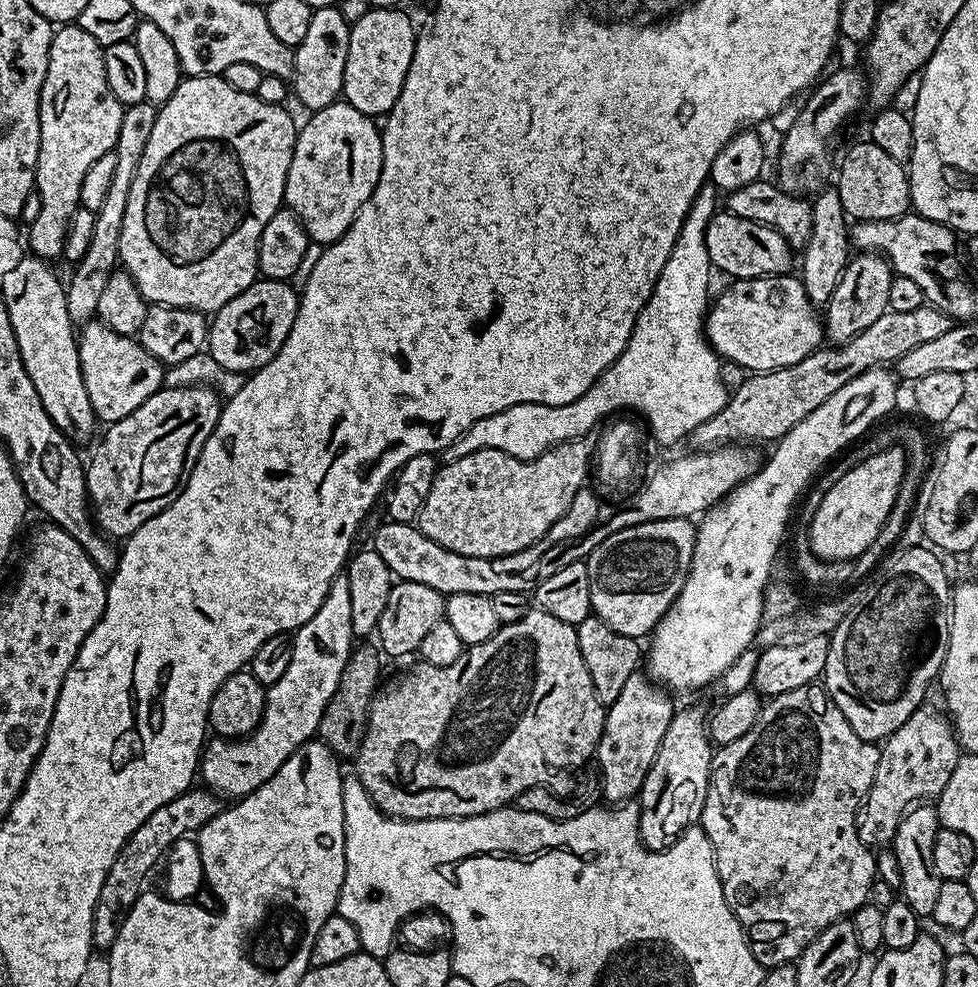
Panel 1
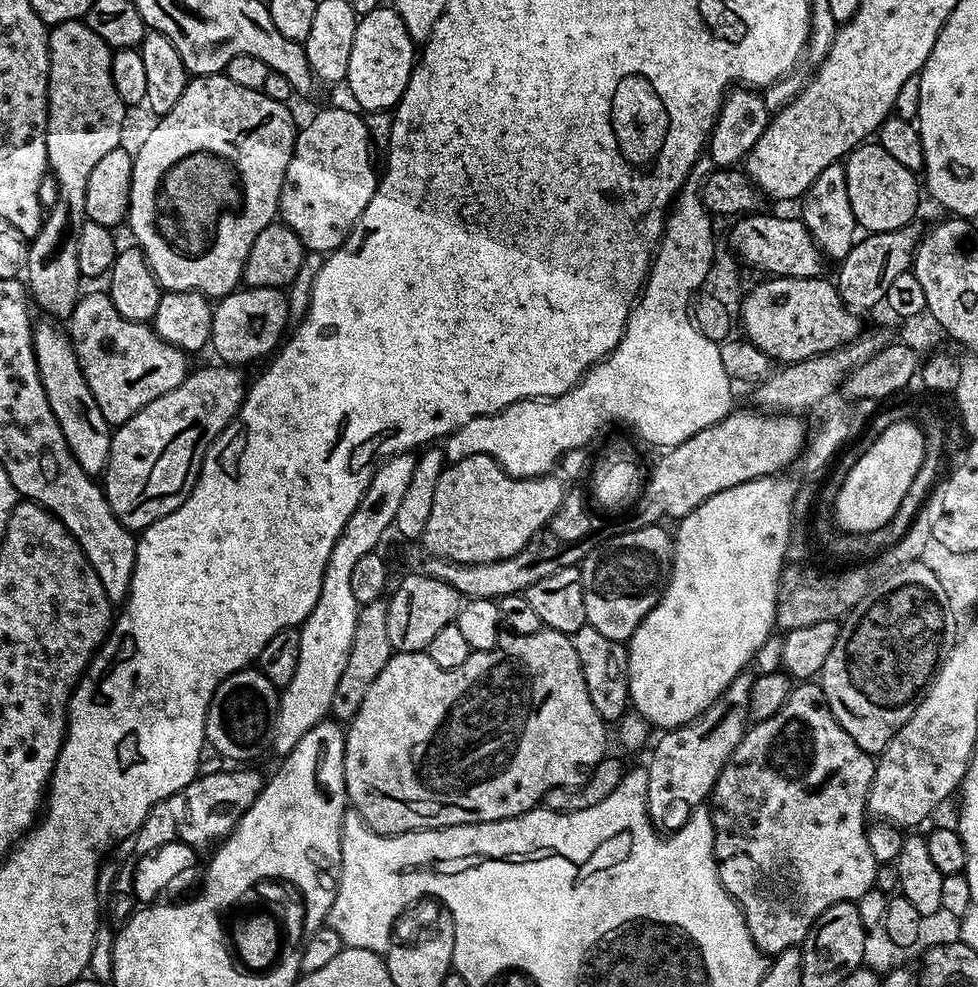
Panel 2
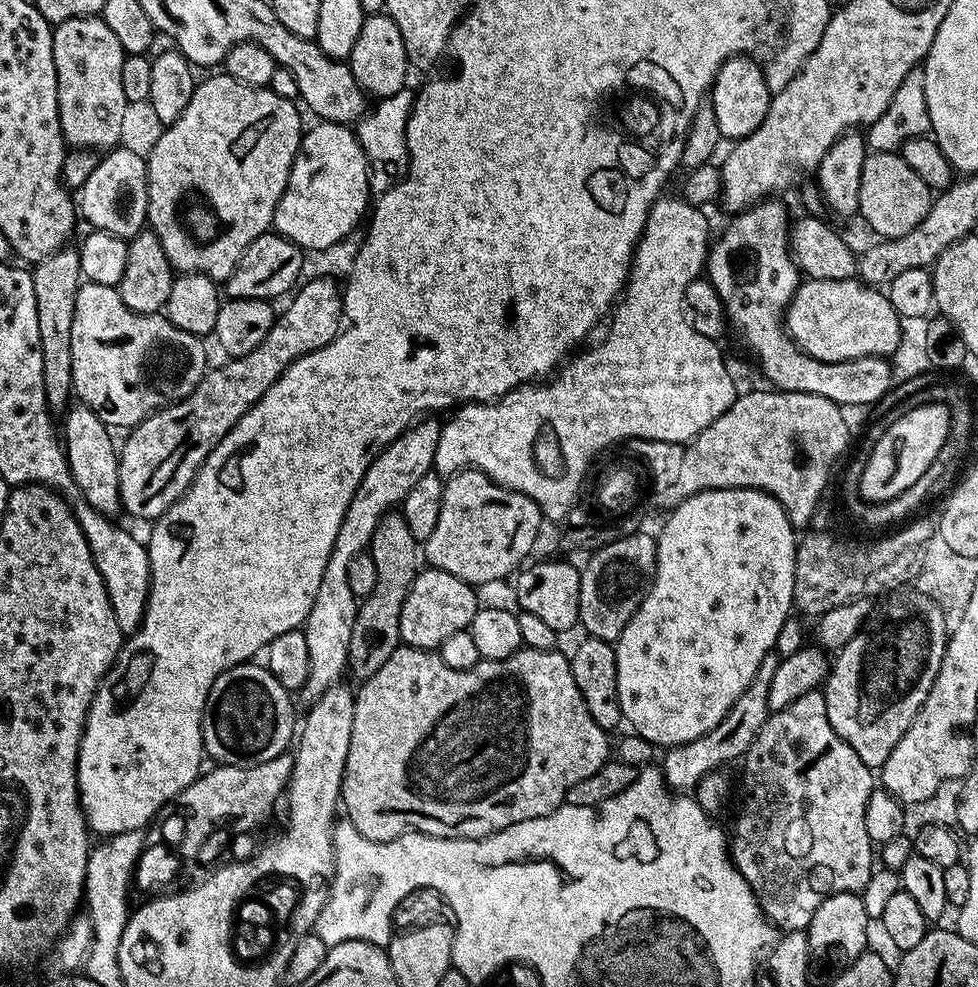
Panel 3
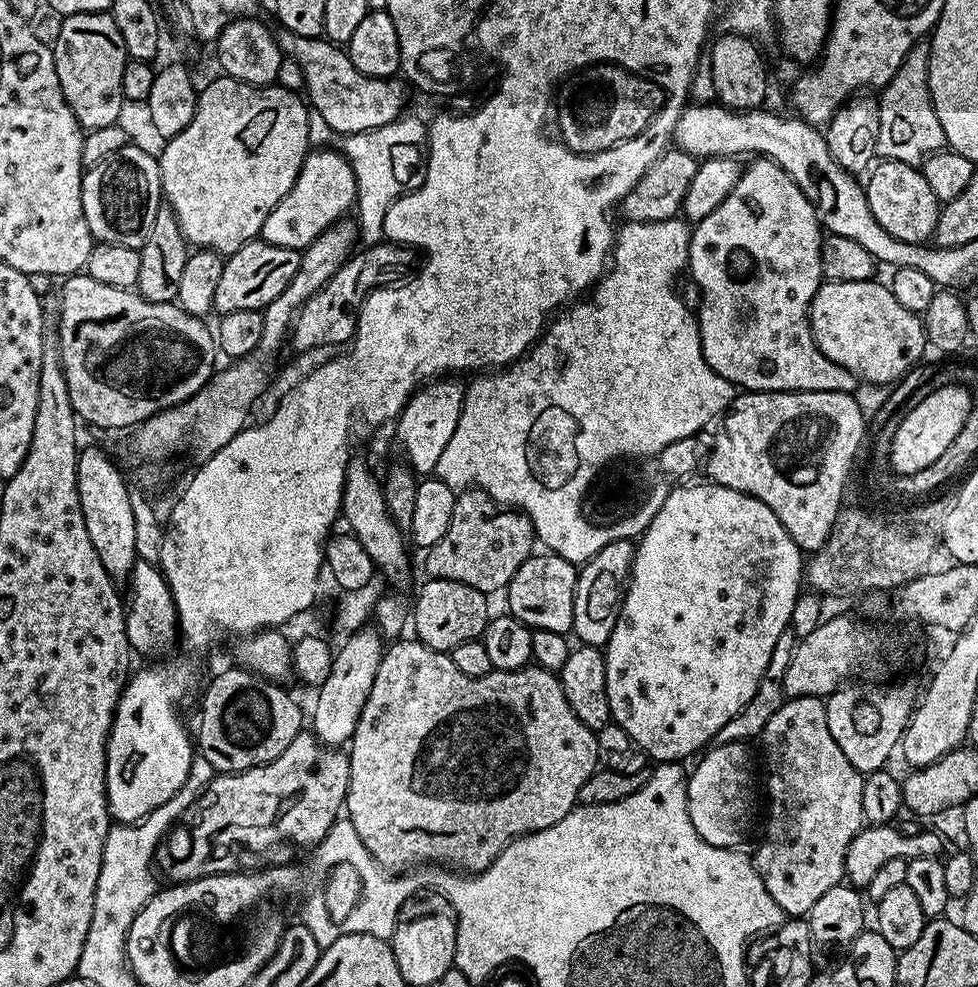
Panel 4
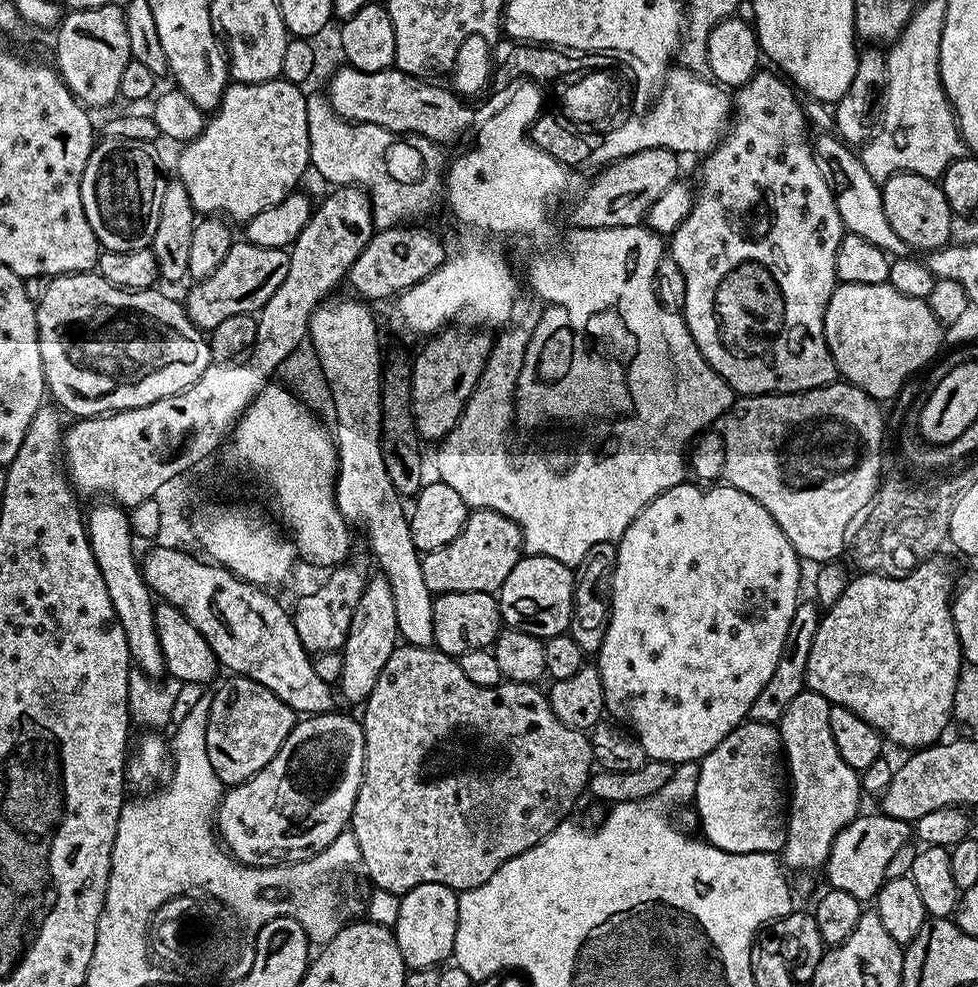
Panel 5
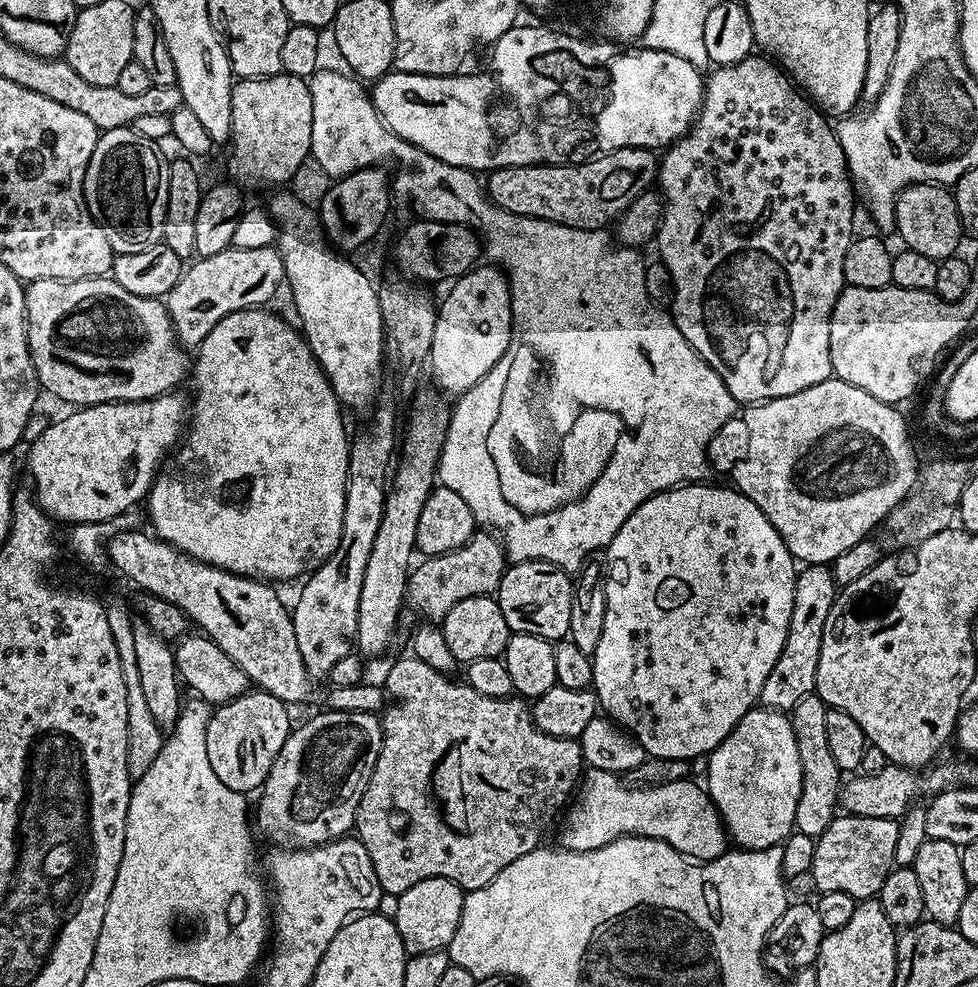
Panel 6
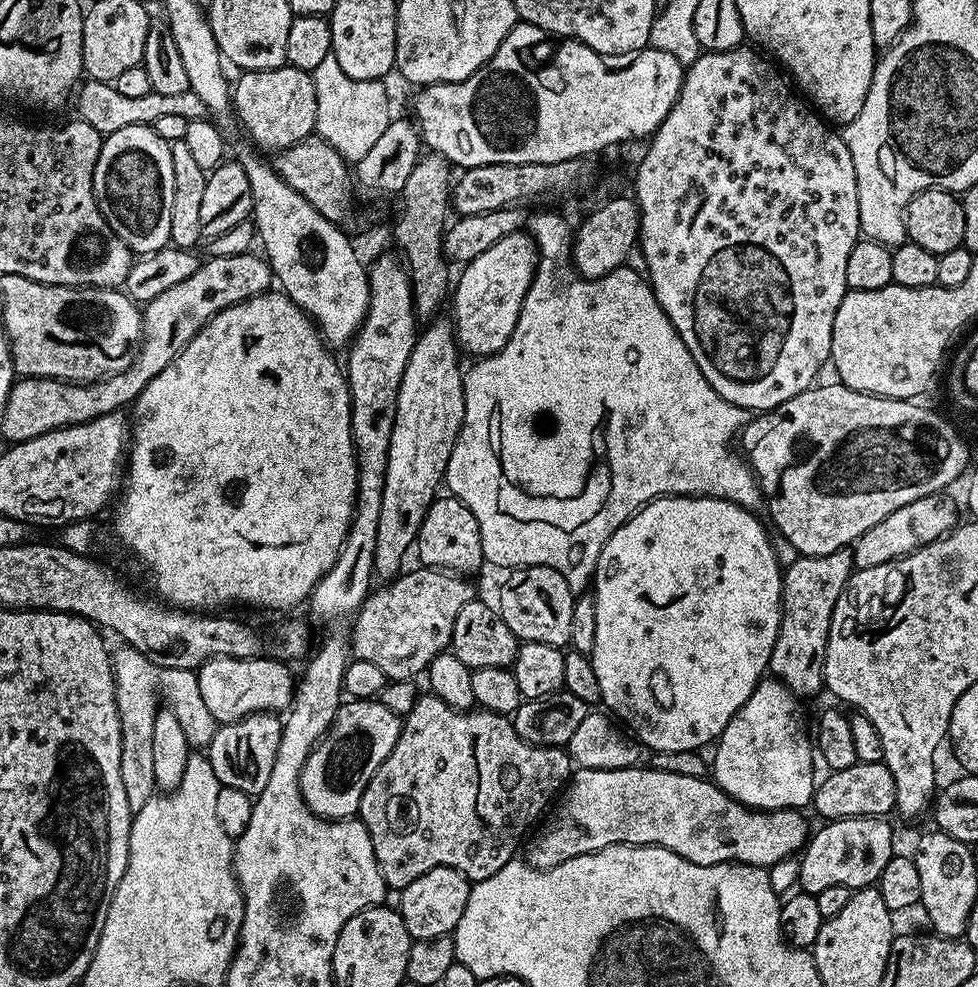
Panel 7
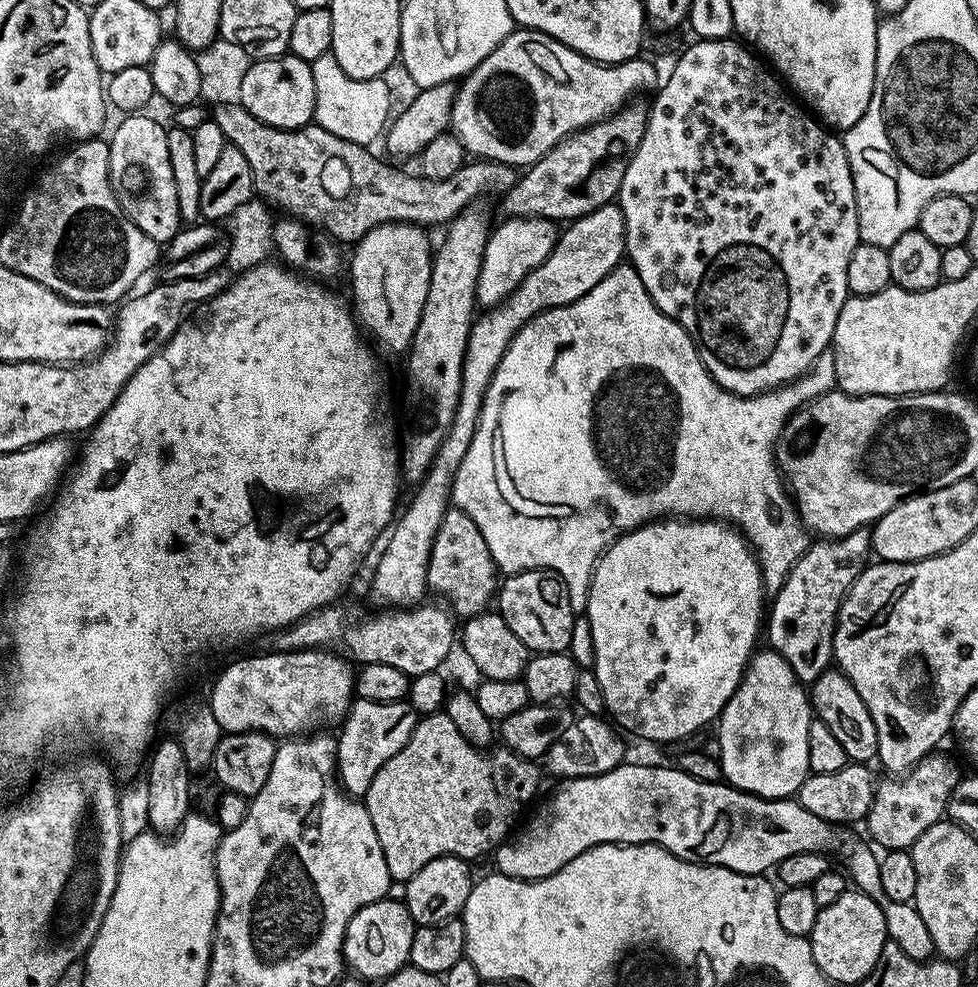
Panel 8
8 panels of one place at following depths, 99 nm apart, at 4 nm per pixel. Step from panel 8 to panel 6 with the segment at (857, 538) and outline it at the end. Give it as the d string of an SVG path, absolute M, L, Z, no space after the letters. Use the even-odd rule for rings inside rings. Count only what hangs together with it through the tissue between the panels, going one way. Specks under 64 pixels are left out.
M810 564L797 571L794 610L790 614L786 642L782 646L782 654L778 654L778 662L774 662L774 670L770 670L770 678L766 678L766 683L760 691L759 703L763 707L788 714L794 706L798 706L798 702L802 702L802 698L815 693L818 650L822 650L822 630L826 626L832 603L836 601L837 591L831 567Z

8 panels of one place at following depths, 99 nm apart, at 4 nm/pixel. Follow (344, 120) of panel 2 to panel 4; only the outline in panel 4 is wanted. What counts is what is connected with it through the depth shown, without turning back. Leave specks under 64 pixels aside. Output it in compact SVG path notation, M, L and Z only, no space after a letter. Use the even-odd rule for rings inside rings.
M312 150L304 158L304 165L286 198L270 210L262 222L259 239L274 246L303 250L309 248L314 238L321 236L337 220L347 217L356 202L356 179L344 157L332 150Z

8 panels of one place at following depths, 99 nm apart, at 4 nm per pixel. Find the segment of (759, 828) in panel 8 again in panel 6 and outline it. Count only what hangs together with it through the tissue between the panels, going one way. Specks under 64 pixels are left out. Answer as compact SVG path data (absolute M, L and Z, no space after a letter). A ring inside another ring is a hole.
M590 768L583 775L575 798L565 811L567 814L558 834L559 845L565 851L589 852L616 841L618 837L633 835L665 841L680 853L700 862L713 860L727 851L727 829L711 797L701 785L699 787L693 783L694 781L687 779L666 783L663 786L646 787L633 784L624 786L619 780L621 779L615 773L596 768Z

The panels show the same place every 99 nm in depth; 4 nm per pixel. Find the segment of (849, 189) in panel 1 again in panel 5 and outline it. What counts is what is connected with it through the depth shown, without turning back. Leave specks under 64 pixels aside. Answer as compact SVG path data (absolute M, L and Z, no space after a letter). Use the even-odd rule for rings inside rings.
M895 172L883 181L880 193L886 218L890 218L890 226L894 226L898 238L902 238L909 249L916 251L917 248L920 254L927 254L935 252L937 248L948 247L953 239L954 214L946 202L946 194L942 194L936 180L927 180L925 176L913 172Z

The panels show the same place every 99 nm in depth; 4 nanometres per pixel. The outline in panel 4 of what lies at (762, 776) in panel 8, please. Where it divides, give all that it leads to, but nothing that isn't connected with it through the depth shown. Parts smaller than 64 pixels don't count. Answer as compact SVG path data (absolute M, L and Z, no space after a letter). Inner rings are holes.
M744 742L716 744L695 761L696 769L691 769L687 781L690 822L694 822L694 830L698 830L698 834L710 842L710 846L736 848L744 836L744 823L751 818L752 811L756 808L756 776L752 773L752 756L748 753L748 748L749 745Z

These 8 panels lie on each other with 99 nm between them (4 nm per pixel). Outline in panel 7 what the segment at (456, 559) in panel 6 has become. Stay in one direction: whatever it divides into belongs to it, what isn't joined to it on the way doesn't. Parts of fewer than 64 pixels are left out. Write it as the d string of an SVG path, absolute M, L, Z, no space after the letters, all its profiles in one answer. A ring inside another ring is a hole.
M416 566L413 572L405 571L387 586L369 591L368 597L356 611L350 625L350 652L355 659L374 662L388 676L389 681L411 681L423 673L428 663L438 653L445 651L452 643L454 618L471 600L477 599L478 592L472 589L471 579L435 566Z

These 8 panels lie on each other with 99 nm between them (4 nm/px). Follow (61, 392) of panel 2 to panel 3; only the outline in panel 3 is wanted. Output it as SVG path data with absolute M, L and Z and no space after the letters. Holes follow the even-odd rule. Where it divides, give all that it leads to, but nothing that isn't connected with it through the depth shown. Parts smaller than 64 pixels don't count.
M82 403L69 407L68 411L63 413L62 420L62 447L68 458L70 474L80 491L80 499L94 506L94 510L98 510L104 516L119 517L122 512L118 486L120 458L117 441L112 441L113 433L108 425L102 422L102 418L94 414L94 410L90 410Z

